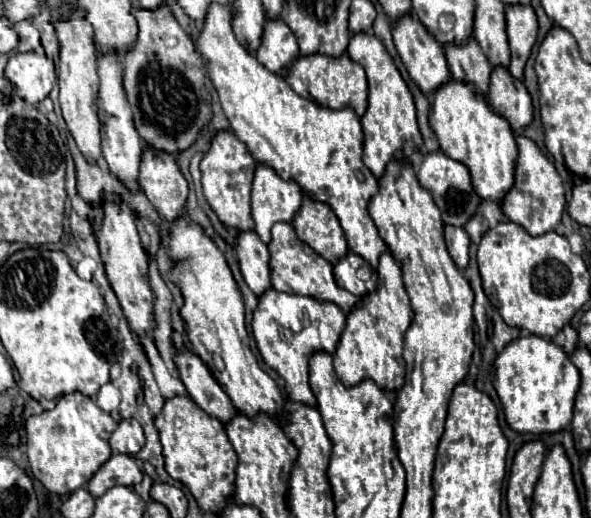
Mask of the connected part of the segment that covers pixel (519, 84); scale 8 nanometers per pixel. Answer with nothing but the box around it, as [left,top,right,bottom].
[487,65,533,129]

